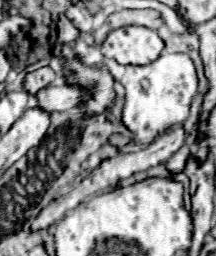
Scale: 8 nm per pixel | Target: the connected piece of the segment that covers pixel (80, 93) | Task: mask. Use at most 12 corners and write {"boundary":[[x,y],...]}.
{"boundary":[[66,84],[40,90],[40,108],[70,110],[90,98],[84,88]]}

